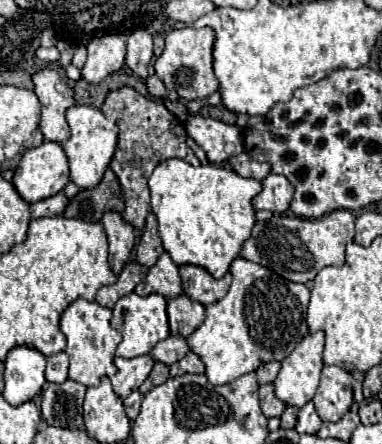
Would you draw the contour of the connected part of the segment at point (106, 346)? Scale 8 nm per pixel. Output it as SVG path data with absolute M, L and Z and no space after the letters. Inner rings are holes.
M84 298L74 300L60 318L60 330L66 334L68 344L66 344L66 354L70 356L70 380L76 380L84 386L96 386L102 376L114 376L116 366L114 366L114 352L116 346L120 344L122 336L118 330L110 326L112 310L100 306L98 302L88 302Z

